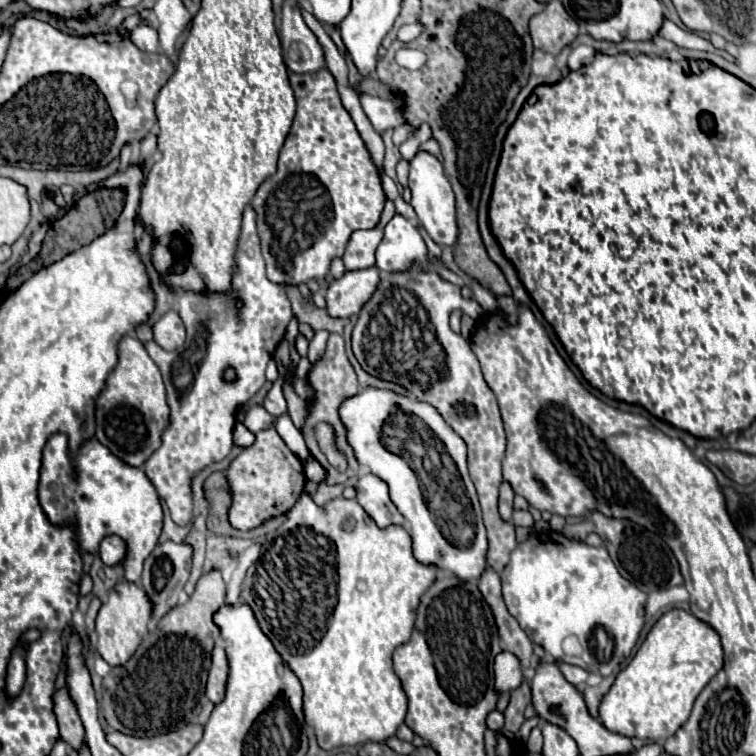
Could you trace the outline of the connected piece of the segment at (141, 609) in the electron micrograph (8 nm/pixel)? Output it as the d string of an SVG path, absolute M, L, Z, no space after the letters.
M119 582L111 590L107 604L101 606L95 620L95 630L99 634L97 650L103 656L103 660L109 666L123 666L139 648L141 636L145 636L149 620L151 620L151 606L149 598L145 598L145 592L133 582Z

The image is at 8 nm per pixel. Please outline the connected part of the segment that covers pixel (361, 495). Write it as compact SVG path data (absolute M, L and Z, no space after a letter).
M363 474L355 482L355 488L357 488L357 502L377 522L379 528L387 528L391 524L407 528L403 514L389 498L389 486L381 478L377 478L375 474Z

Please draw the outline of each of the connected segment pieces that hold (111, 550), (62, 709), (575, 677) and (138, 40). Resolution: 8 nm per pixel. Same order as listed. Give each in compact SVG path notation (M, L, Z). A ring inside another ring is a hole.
M105 536L99 546L99 554L105 564L109 564L109 566L119 564L125 558L125 542L117 536Z
M61 688L59 692L55 692L53 696L53 704L55 704L55 716L57 716L57 724L59 724L59 732L61 738L77 752L83 750L85 746L85 730L81 724L81 718L77 714L77 708L73 706L69 694L65 688Z
M557 662L557 664L559 664L559 668L561 668L561 672L563 672L563 676L565 676L571 684L579 686L579 684L587 682L587 678L589 678L589 672L587 672L587 670L583 670L583 668L579 668L579 666L565 664L565 662Z
M139 24L135 30L129 34L133 44L145 52L157 52L159 50L159 40L157 40L157 30L149 24Z

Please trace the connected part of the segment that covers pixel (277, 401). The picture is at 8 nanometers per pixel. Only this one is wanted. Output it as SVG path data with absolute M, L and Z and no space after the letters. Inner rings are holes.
M277 380L273 384L271 392L263 400L263 406L273 416L281 416L281 414L287 412L287 402L285 402L285 396L283 396L283 382L281 380Z

